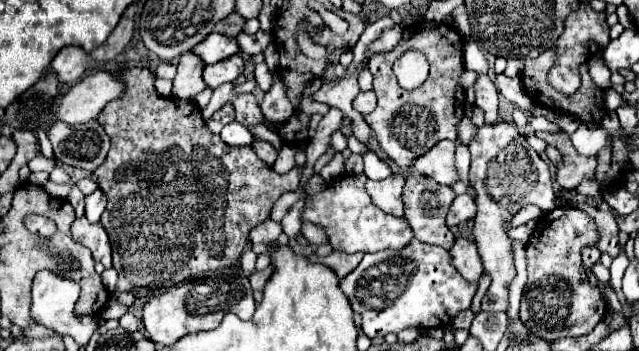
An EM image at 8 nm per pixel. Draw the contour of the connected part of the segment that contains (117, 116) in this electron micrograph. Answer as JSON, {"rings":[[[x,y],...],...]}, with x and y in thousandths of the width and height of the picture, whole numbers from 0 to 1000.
{"rings":[[[208,191],[208,197],[189,197],[180,214],[186,214],[189,225],[196,225],[199,236],[199,265],[183,282],[174,288],[152,333],[152,345],[164,362],[164,379],[174,390],[174,425],[171,442],[164,453],[161,470],[155,470],[146,493],[142,510],[155,527],[155,538],[167,556],[171,578],[167,595],[161,601],[158,618],[158,641],[164,647],[174,704],[177,704],[177,761],[186,772],[186,801],[183,801],[183,829],[189,835],[208,835],[214,852],[236,852],[239,840],[252,840],[258,835],[264,818],[302,795],[302,789],[318,789],[315,778],[327,778],[327,772],[340,772],[340,766],[355,766],[362,755],[368,755],[374,744],[374,732],[380,726],[380,709],[387,704],[390,687],[390,658],[396,647],[402,647],[405,635],[421,624],[424,590],[433,573],[433,561],[446,544],[459,544],[468,527],[468,504],[471,504],[471,476],[459,476],[449,499],[433,499],[421,470],[415,470],[396,430],[396,419],[358,419],[352,407],[346,407],[343,385],[333,385],[321,356],[318,356],[318,333],[311,328],[311,311],[305,293],[299,288],[283,288],[283,282],[258,282],[252,271],[246,271],[243,254],[243,214],[236,208],[236,197],[230,191]]]}

